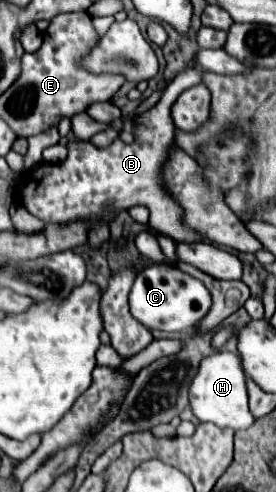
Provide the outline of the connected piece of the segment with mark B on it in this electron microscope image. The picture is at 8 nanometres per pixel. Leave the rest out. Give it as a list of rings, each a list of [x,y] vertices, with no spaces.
[[[188,69],[166,85],[154,107],[134,117],[134,141],[124,143],[116,139],[110,147],[98,149],[90,141],[70,141],[68,157],[60,163],[40,163],[32,171],[24,171],[16,183],[16,199],[24,203],[26,211],[42,219],[44,223],[66,225],[74,221],[90,223],[88,245],[100,249],[102,243],[110,239],[110,221],[118,211],[126,211],[132,205],[146,205],[150,209],[150,225],[176,241],[194,243],[202,235],[182,225],[182,211],[176,207],[174,199],[166,193],[162,185],[162,167],[168,159],[168,145],[174,143],[174,121],[170,119],[170,107],[174,99],[192,85],[202,81],[202,69]]]

